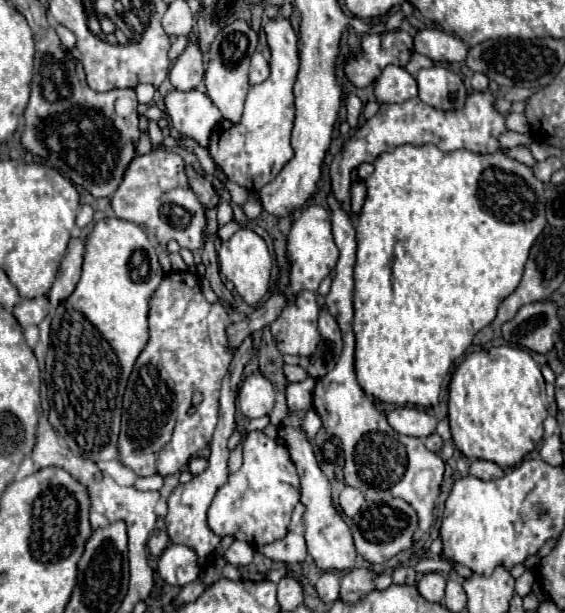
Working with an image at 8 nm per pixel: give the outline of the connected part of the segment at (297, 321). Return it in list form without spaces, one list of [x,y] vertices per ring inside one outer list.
[[[301,292],[293,304],[283,308],[279,318],[269,326],[275,340],[281,336],[281,344],[277,346],[279,352],[305,358],[313,356],[319,344],[317,316],[319,304],[313,292]]]

